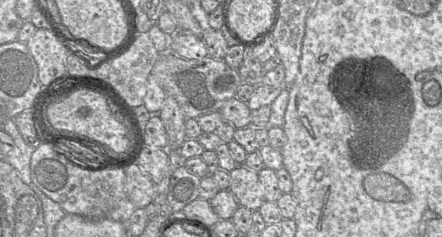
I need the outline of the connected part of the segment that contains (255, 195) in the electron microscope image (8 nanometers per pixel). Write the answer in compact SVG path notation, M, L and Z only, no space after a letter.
M237 165L229 171L229 174L229 190L238 201L239 206L244 206L251 211L258 211L266 201L258 172L245 165Z

